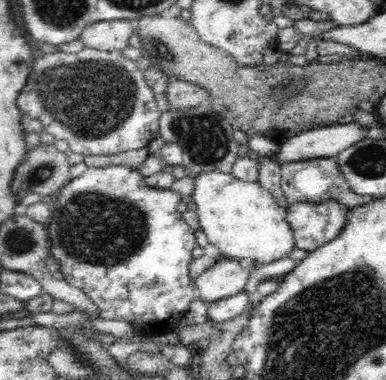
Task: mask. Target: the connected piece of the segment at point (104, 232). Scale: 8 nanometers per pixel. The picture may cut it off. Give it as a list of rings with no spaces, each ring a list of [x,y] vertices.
[[[106,166],[106,168],[90,168],[81,174],[79,177],[70,179],[69,183],[66,183],[64,188],[61,188],[52,199],[52,214],[47,224],[51,255],[57,260],[59,264],[59,270],[64,275],[64,280],[68,281],[72,287],[76,287],[100,309],[100,318],[106,320],[119,320],[128,321],[132,324],[151,324],[158,328],[163,324],[168,326],[176,326],[186,322],[185,313],[190,308],[190,302],[197,298],[197,290],[195,281],[193,280],[192,273],[190,272],[190,264],[193,263],[195,258],[192,257],[192,249],[197,246],[195,230],[192,229],[186,221],[184,221],[182,215],[176,214],[176,206],[180,204],[182,200],[182,194],[180,192],[172,190],[152,190],[144,184],[144,175],[140,174],[138,169],[127,168],[126,166]]]

